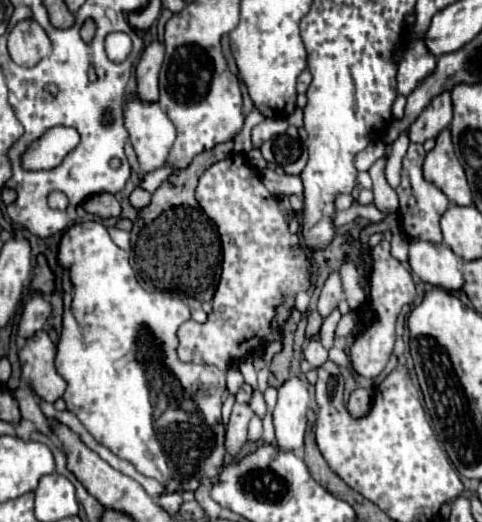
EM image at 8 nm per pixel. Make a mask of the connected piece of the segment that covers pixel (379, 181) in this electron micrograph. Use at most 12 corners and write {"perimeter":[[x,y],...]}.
{"perimeter":[[387,155],[377,159],[373,179],[375,205],[385,215],[399,209],[399,195],[385,181]]}

